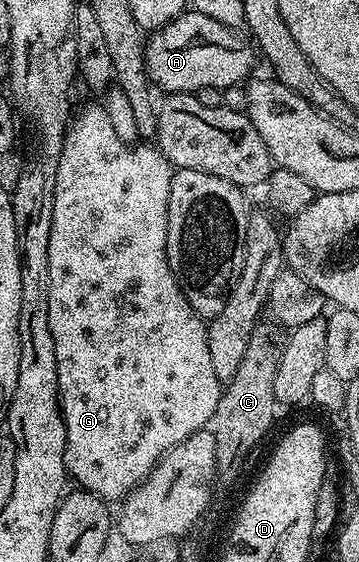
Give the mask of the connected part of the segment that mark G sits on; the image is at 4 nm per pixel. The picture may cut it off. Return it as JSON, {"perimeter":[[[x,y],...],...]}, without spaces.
{"perimeter":[[[96,103],[96,105],[92,105],[92,106],[90,106],[90,107],[89,107],[89,109],[84,109],[84,110],[82,110],[82,111],[81,111],[81,113],[80,113],[80,114],[78,114],[78,115],[77,115],[77,117],[76,117],[76,114],[75,114],[75,116],[73,116],[73,117],[72,117],[72,118],[71,118],[71,121],[70,121],[70,124],[69,124],[69,125],[68,125],[68,126],[67,126],[67,132],[66,132],[66,133],[65,133],[65,135],[64,135],[64,145],[63,145],[63,146],[62,146],[62,147],[61,147],[61,153],[60,153],[60,157],[59,157],[59,161],[58,161],[58,163],[57,163],[57,165],[56,165],[56,186],[55,186],[55,187],[54,187],[54,223],[50,223],[50,247],[49,247],[49,248],[48,248],[48,262],[49,262],[49,263],[50,263],[50,299],[49,299],[49,300],[48,300],[48,302],[49,302],[49,303],[50,303],[50,335],[54,335],[54,359],[58,359],[58,391],[59,391],[59,392],[60,392],[60,414],[62,414],[62,415],[63,415],[63,417],[64,417],[64,426],[65,426],[65,427],[66,427],[66,447],[65,447],[65,448],[64,448],[64,467],[65,467],[65,470],[66,470],[66,472],[67,472],[67,474],[68,474],[68,476],[69,476],[69,478],[71,478],[71,480],[72,480],[72,481],[73,481],[73,482],[75,482],[75,481],[77,481],[77,483],[78,483],[78,484],[80,484],[80,485],[77,485],[77,486],[79,486],[79,488],[80,488],[80,489],[81,489],[81,490],[83,490],[83,492],[85,492],[85,493],[93,493],[93,494],[94,494],[94,495],[98,495],[98,496],[99,496],[99,497],[101,497],[101,499],[102,499],[102,500],[104,500],[104,501],[106,501],[106,502],[109,502],[109,503],[120,503],[120,502],[123,502],[123,500],[124,500],[124,498],[125,498],[125,497],[127,497],[127,496],[128,496],[128,494],[129,494],[129,493],[132,493],[132,492],[133,492],[133,491],[135,491],[135,489],[136,489],[136,488],[137,488],[137,487],[138,487],[138,486],[140,486],[140,484],[142,484],[142,483],[143,483],[143,481],[144,481],[144,480],[145,480],[145,479],[147,479],[147,477],[148,477],[148,476],[150,476],[150,475],[151,475],[151,473],[152,473],[152,469],[153,469],[153,468],[154,468],[154,466],[156,466],[156,464],[158,464],[158,462],[159,462],[159,461],[160,461],[160,460],[161,460],[161,459],[162,459],[162,458],[163,458],[163,457],[165,457],[165,455],[167,455],[167,453],[169,453],[169,451],[171,451],[171,449],[173,449],[173,447],[175,447],[175,446],[176,446],[176,445],[177,445],[177,444],[178,444],[178,443],[182,443],[182,442],[183,442],[183,441],[185,441],[185,440],[186,440],[186,439],[187,439],[187,438],[188,438],[188,437],[189,437],[189,436],[190,436],[190,435],[194,435],[194,434],[195,434],[195,433],[197,433],[197,431],[199,431],[199,429],[202,429],[202,428],[205,428],[205,426],[207,426],[207,425],[208,425],[208,424],[209,424],[209,422],[211,422],[211,419],[212,419],[212,416],[213,416],[213,415],[214,415],[214,411],[215,411],[215,408],[216,408],[216,407],[218,407],[218,401],[219,401],[219,399],[220,399],[220,394],[221,394],[221,392],[222,392],[222,382],[221,382],[221,381],[220,381],[220,380],[219,380],[219,379],[218,379],[218,375],[214,375],[214,366],[213,366],[213,365],[212,365],[212,362],[211,362],[211,360],[210,360],[210,343],[209,343],[209,342],[208,342],[208,327],[207,327],[207,324],[206,324],[206,321],[205,321],[205,318],[203,318],[203,317],[201,317],[201,316],[200,316],[200,314],[199,314],[199,313],[196,313],[196,312],[195,312],[195,311],[194,311],[194,307],[190,307],[190,303],[189,303],[189,302],[188,302],[188,300],[187,300],[187,299],[186,299],[186,295],[185,295],[185,294],[184,294],[184,292],[182,292],[182,290],[180,290],[180,288],[179,288],[179,287],[178,287],[178,283],[177,283],[177,282],[176,282],[176,276],[175,276],[175,275],[173,275],[173,274],[172,274],[172,272],[171,272],[171,271],[170,271],[170,263],[169,263],[169,262],[168,262],[168,256],[167,256],[167,255],[166,255],[166,227],[167,227],[167,226],[168,226],[168,204],[169,204],[169,203],[170,203],[170,183],[171,183],[171,182],[172,182],[172,174],[173,174],[173,172],[174,172],[174,167],[173,167],[173,166],[172,166],[172,164],[170,164],[170,163],[169,163],[169,161],[168,161],[168,160],[167,160],[167,159],[165,159],[165,158],[164,158],[164,152],[162,152],[162,151],[161,151],[161,149],[159,149],[159,147],[157,147],[157,146],[156,146],[156,145],[155,145],[155,144],[152,144],[152,143],[136,143],[136,144],[133,144],[133,145],[131,145],[131,144],[129,144],[129,142],[126,142],[126,141],[123,141],[123,140],[122,140],[122,139],[118,139],[118,134],[116,134],[116,133],[115,133],[115,132],[114,132],[114,126],[113,126],[113,125],[111,125],[111,124],[110,124],[110,119],[109,119],[109,117],[108,117],[108,116],[106,116],[106,111],[105,111],[105,110],[104,110],[104,106],[103,106],[103,104],[100,104],[100,103]]]}

